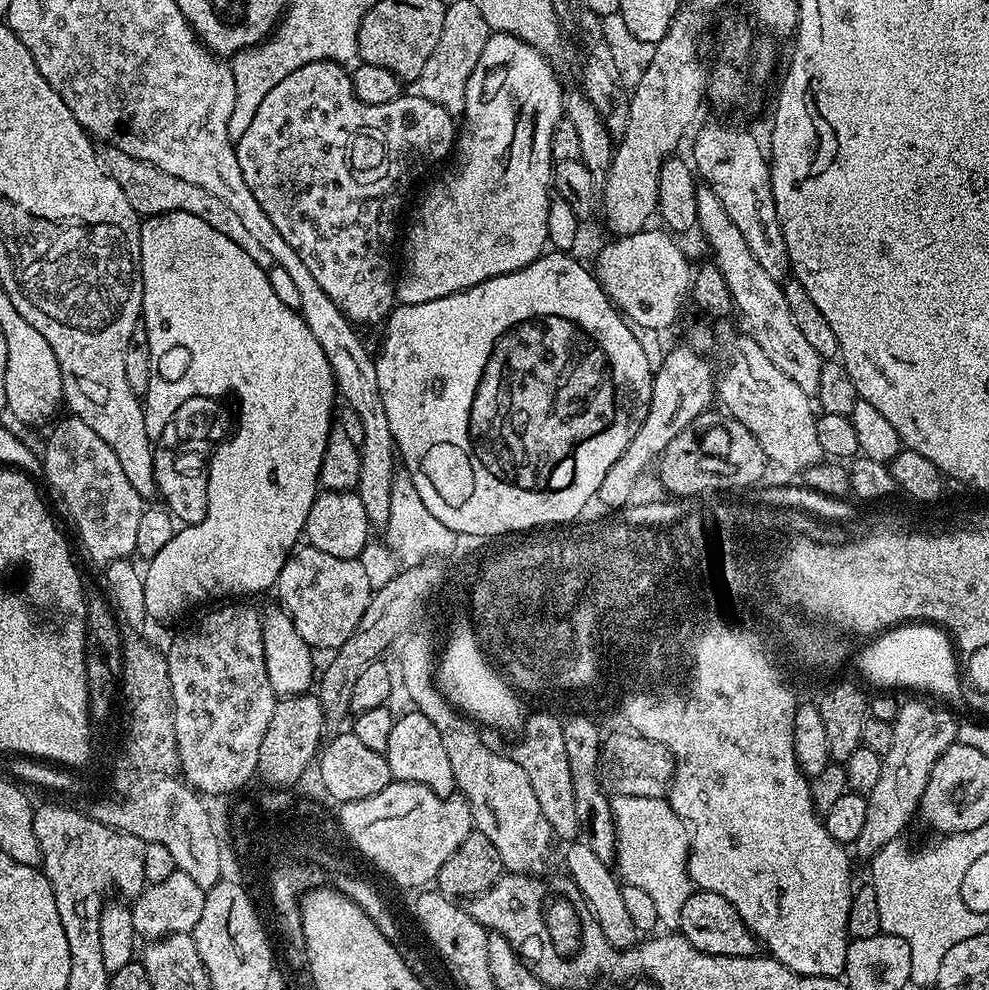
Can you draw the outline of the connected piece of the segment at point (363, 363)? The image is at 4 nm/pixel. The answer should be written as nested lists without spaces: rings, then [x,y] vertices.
[[[266,210],[254,212],[254,224],[251,224],[248,229],[250,234],[254,234],[254,238],[258,238],[258,242],[262,242],[262,246],[266,246],[266,250],[279,268],[286,270],[286,274],[290,274],[290,278],[298,286],[300,295],[298,311],[304,317],[306,326],[310,326],[310,334],[318,338],[318,346],[322,346],[322,354],[326,354],[330,362],[336,379],[336,387],[343,403],[352,408],[362,420],[365,438],[358,448],[361,460],[358,493],[371,523],[376,526],[387,525],[390,518],[392,481],[398,475],[398,469],[396,469],[396,464],[398,468],[398,453],[396,440],[390,434],[390,422],[386,422],[386,406],[382,406],[382,394],[378,390],[378,370],[373,353],[368,353],[367,346],[354,332],[356,330],[352,321],[328,297],[326,290],[318,286],[318,278],[314,278],[306,262],[302,262],[302,258],[298,256],[298,250],[294,250],[294,246],[290,246],[290,242],[286,242],[286,238],[278,232],[274,222],[270,222]]]

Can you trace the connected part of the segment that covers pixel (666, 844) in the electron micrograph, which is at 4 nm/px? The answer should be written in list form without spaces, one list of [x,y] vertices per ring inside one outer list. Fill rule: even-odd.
[[[640,794],[644,796],[613,795],[611,797],[612,819],[615,821],[616,850],[614,864],[618,869],[618,876],[624,884],[638,886],[638,890],[646,890],[658,909],[660,924],[665,929],[676,930],[680,927],[680,915],[682,908],[686,905],[686,900],[694,893],[692,877],[688,871],[688,856],[686,855],[686,838],[680,832],[672,832],[672,824],[668,819],[673,819],[674,813],[672,805],[667,799],[656,796],[646,796],[650,794]]]

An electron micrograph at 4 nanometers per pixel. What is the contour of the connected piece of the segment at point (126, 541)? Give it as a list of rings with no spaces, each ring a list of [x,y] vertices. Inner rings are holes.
[[[71,414],[65,417],[49,434],[48,445],[42,449],[43,479],[48,479],[48,484],[52,487],[53,494],[60,499],[85,554],[94,563],[107,566],[116,560],[129,559],[136,550],[138,522],[146,507],[145,497],[140,496],[134,486],[130,486],[130,478],[126,478],[122,465],[118,463],[118,454],[114,454],[114,450],[110,450],[110,446],[106,446],[106,442],[102,442],[102,438],[98,438],[98,434],[94,434],[94,430],[90,430],[90,426],[82,422],[82,418]]]

